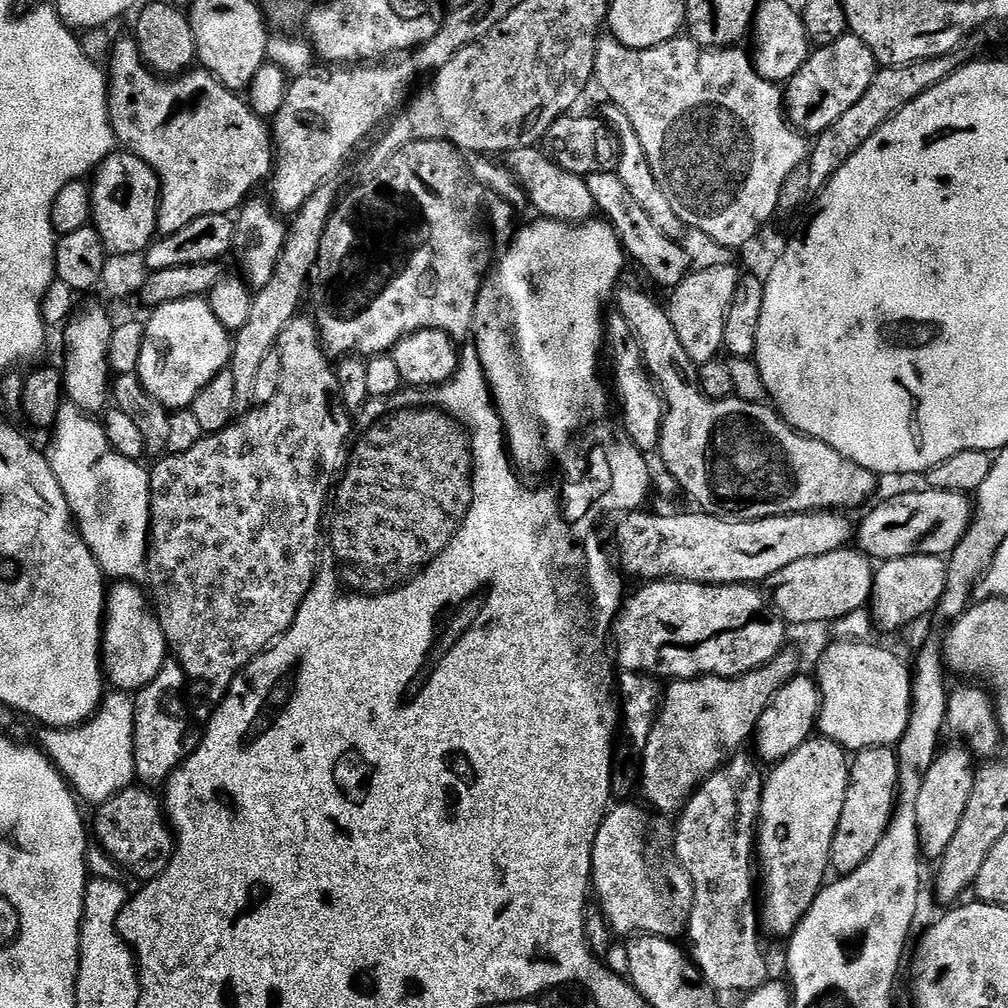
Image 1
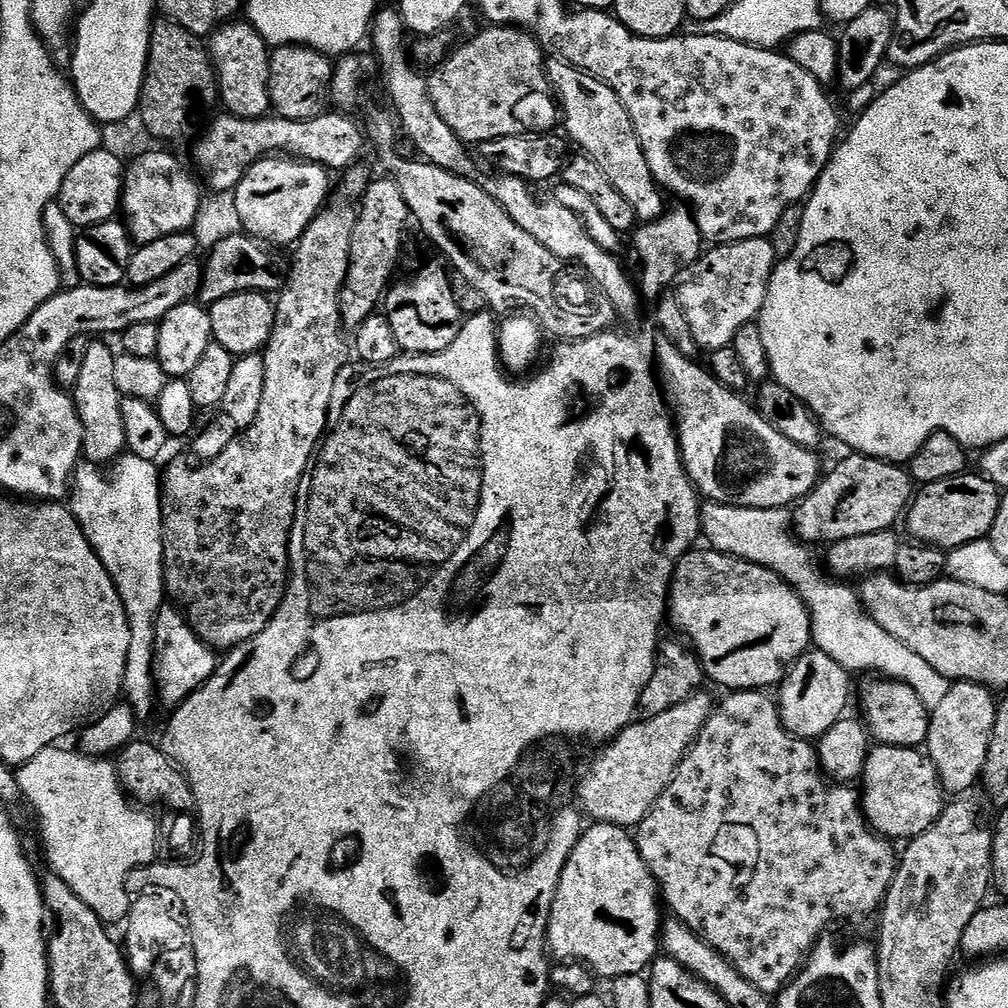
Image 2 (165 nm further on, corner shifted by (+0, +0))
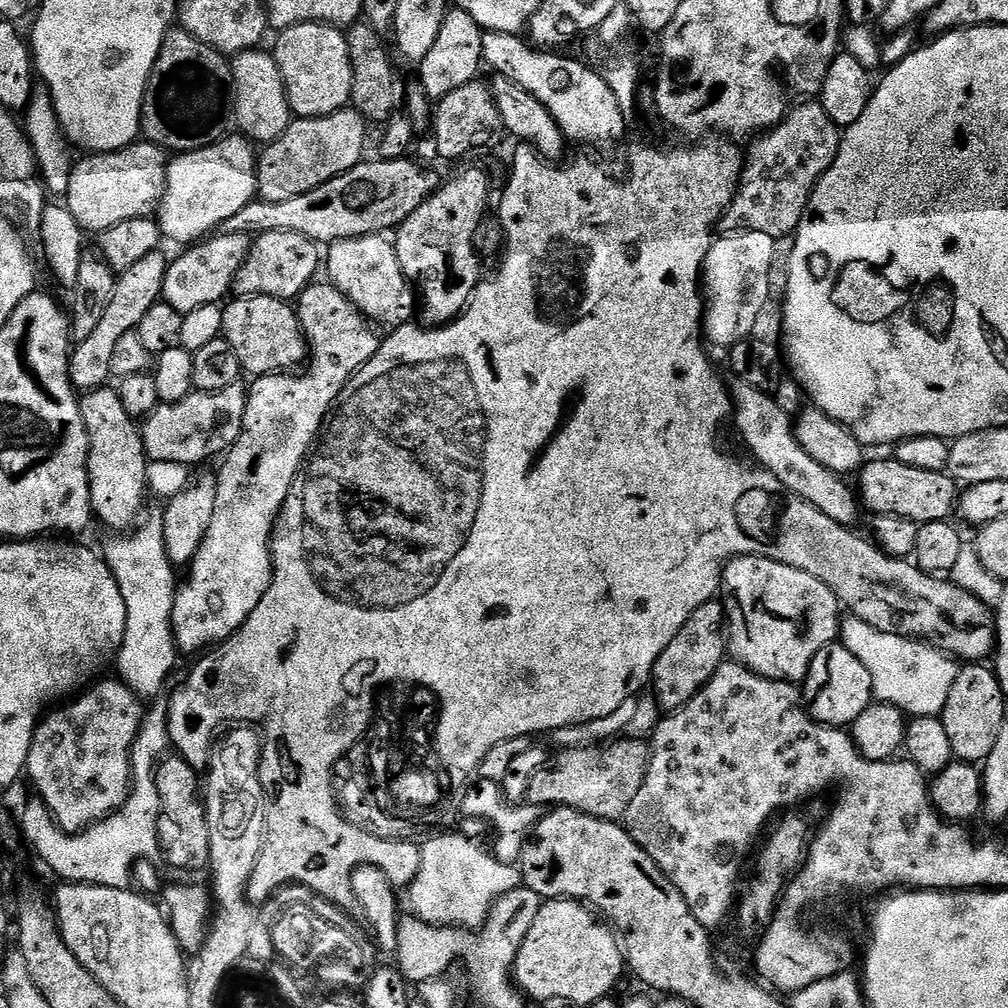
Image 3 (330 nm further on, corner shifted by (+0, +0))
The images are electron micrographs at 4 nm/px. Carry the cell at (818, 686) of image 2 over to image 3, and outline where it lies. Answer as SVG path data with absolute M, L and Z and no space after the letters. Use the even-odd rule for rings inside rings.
M840 642L828 644L814 654L802 684L802 696L810 705L815 720L835 728L851 726L858 714L862 714L862 710L866 710L874 700L866 666L862 666L862 662L858 662L858 658L854 658L854 654L850 654L850 650L846 650Z

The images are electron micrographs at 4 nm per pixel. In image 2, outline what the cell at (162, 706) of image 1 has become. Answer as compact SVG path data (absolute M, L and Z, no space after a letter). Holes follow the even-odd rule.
M166 602L158 610L158 618L154 622L154 644L152 650L152 681L155 691L160 691L160 700L168 707L175 709L188 695L196 692L214 674L218 656L206 642L194 634L184 613L175 603Z

